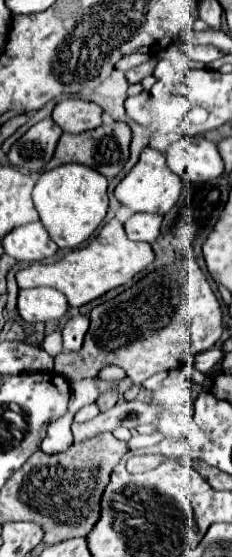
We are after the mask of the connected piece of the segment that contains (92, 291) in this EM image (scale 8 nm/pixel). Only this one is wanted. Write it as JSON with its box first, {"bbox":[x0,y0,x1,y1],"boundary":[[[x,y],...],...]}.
{"bbox":[16,219,154,307],"boundary":[[[112,219],[110,223],[104,225],[104,229],[100,229],[98,237],[92,239],[86,247],[68,251],[60,261],[56,261],[52,265],[34,263],[26,269],[20,269],[16,273],[16,281],[18,281],[20,289],[42,287],[42,285],[54,287],[66,295],[70,307],[82,307],[82,305],[90,303],[92,299],[104,295],[106,291],[124,285],[136,273],[140,273],[144,267],[148,267],[152,261],[154,261],[154,251],[150,247],[150,243],[130,241],[124,235],[122,223],[118,219]]]}

